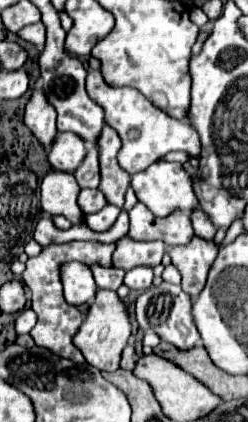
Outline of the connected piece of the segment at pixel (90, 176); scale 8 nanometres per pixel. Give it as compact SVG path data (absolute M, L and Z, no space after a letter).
M88 146L88 154L84 162L78 166L78 172L74 172L80 188L98 188L100 184L100 160L98 160L98 148Z

